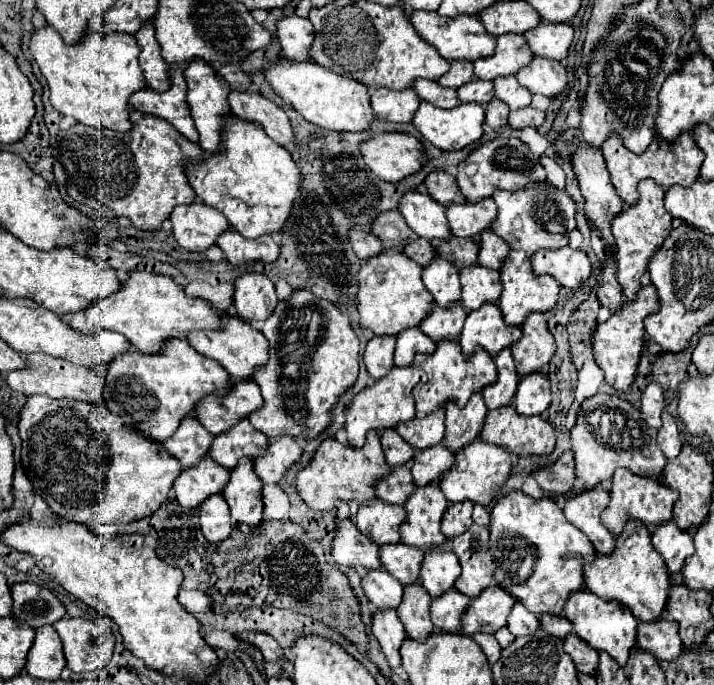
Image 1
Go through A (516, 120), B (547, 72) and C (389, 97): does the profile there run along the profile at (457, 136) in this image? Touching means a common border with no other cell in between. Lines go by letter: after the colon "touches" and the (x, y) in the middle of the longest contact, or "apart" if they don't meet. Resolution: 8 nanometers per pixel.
A: apart
B: apart
C: touches (415, 110)

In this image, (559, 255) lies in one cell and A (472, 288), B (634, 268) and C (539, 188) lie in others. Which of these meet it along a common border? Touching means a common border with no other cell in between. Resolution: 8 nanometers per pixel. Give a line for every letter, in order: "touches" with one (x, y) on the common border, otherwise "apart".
A: apart
B: apart
C: touches (549, 248)

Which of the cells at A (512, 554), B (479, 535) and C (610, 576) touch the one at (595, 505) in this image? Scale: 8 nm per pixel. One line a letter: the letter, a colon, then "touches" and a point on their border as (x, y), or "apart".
A: touches (580, 530)
B: apart
C: touches (611, 550)

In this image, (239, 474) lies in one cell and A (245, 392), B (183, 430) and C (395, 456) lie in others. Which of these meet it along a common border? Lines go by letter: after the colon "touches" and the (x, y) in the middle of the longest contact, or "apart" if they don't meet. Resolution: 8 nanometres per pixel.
A: apart
B: apart
C: apart

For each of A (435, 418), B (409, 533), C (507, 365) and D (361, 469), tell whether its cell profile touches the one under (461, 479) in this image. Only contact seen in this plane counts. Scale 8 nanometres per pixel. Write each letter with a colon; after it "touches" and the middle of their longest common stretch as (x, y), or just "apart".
A: apart
B: touches (442, 492)
C: apart
D: apart

